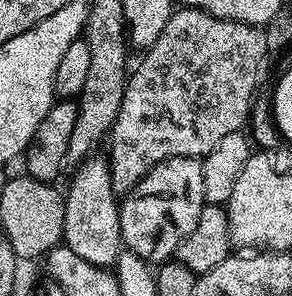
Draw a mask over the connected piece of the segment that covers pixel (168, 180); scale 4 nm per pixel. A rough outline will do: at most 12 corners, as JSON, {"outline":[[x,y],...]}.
{"outline":[[163,160],[120,200],[123,247],[173,259],[204,206],[201,161]]}

